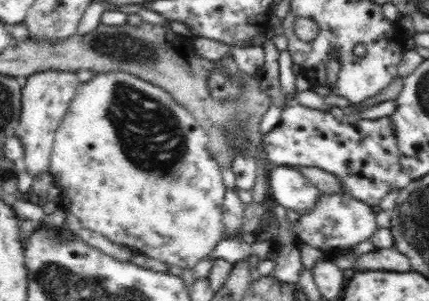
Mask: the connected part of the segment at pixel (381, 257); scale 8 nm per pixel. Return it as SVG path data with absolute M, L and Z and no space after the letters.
M395 244L390 249L382 248L368 252L357 259L356 271L410 271L410 261L396 249Z

